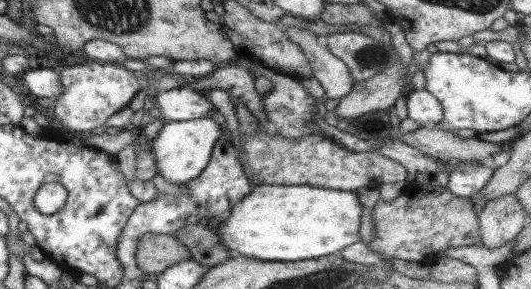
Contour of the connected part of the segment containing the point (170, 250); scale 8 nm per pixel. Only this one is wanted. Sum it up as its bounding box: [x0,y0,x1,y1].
[136,233,193,273]

